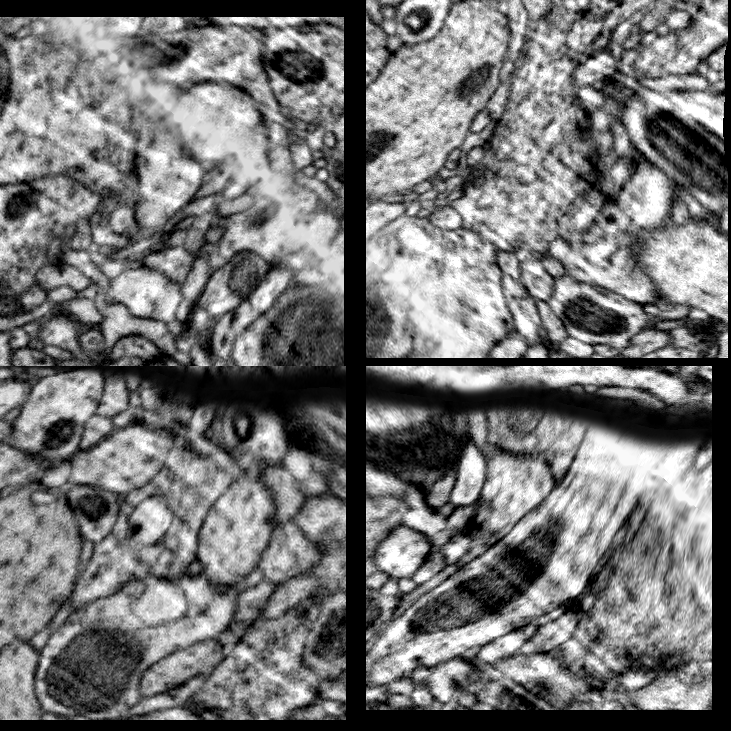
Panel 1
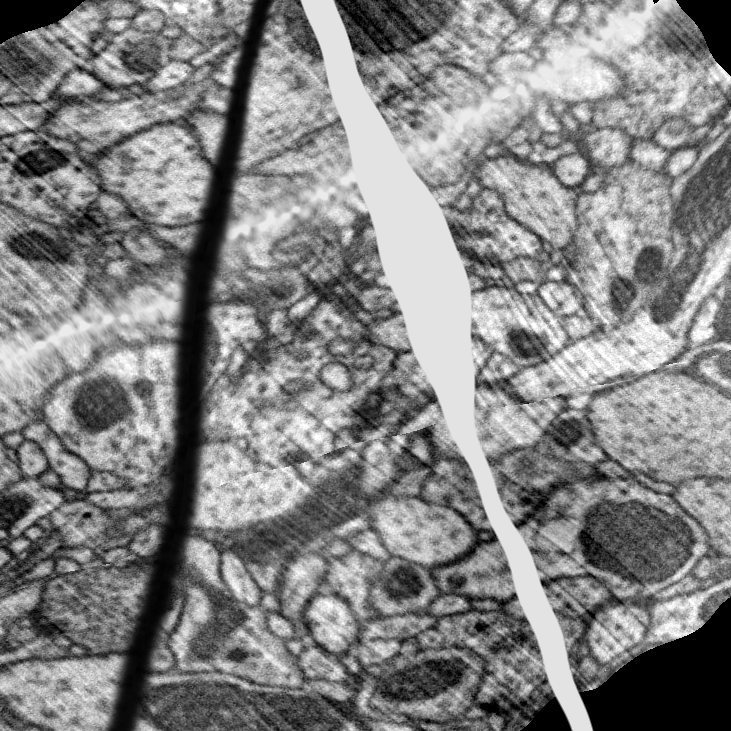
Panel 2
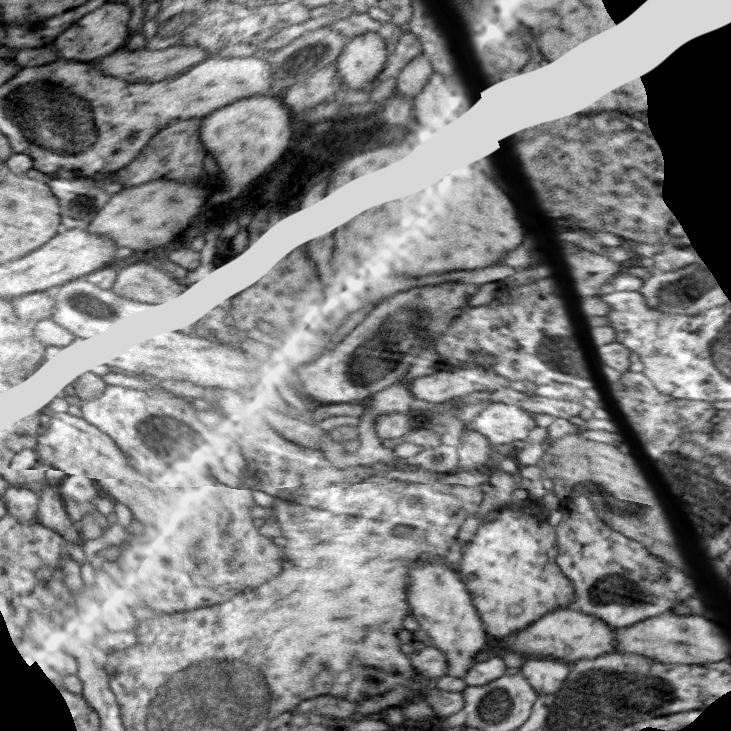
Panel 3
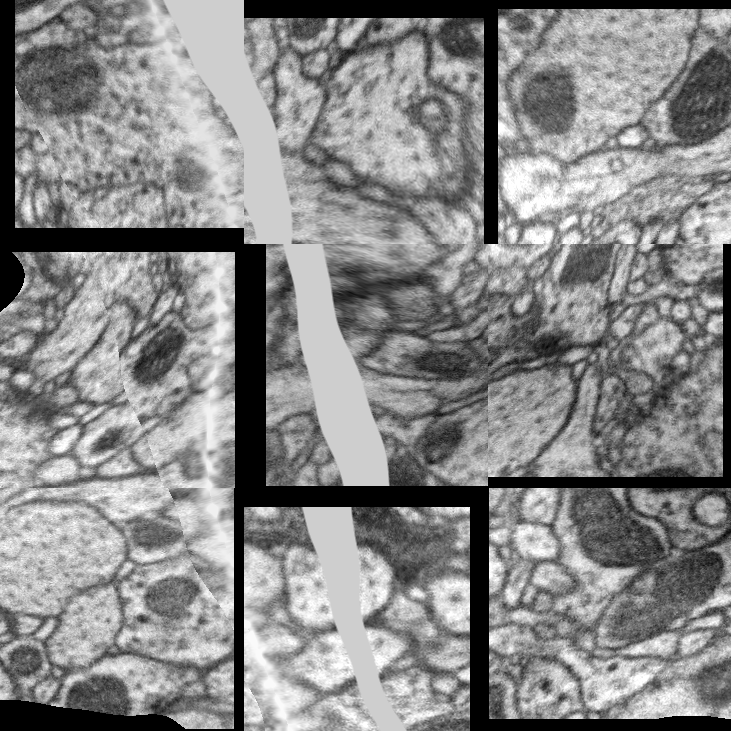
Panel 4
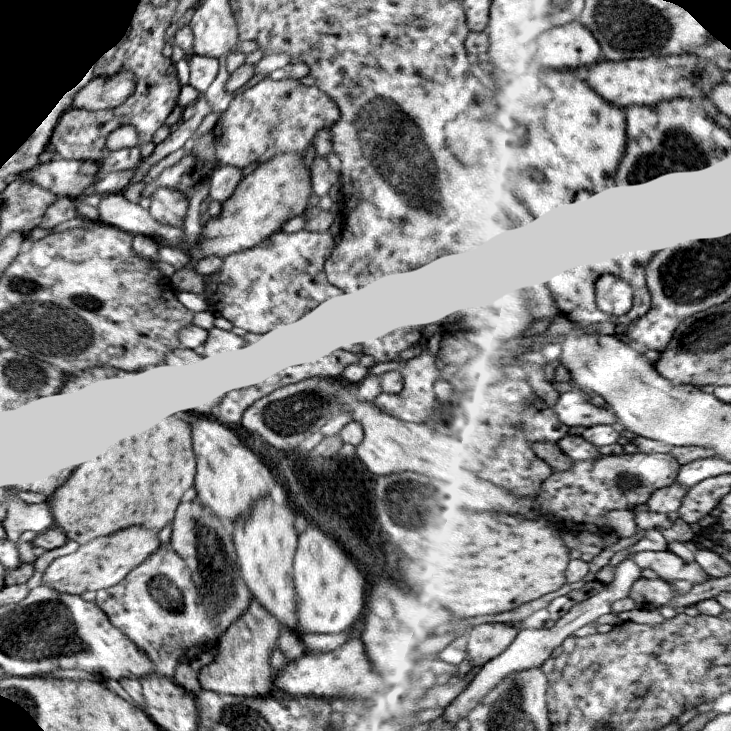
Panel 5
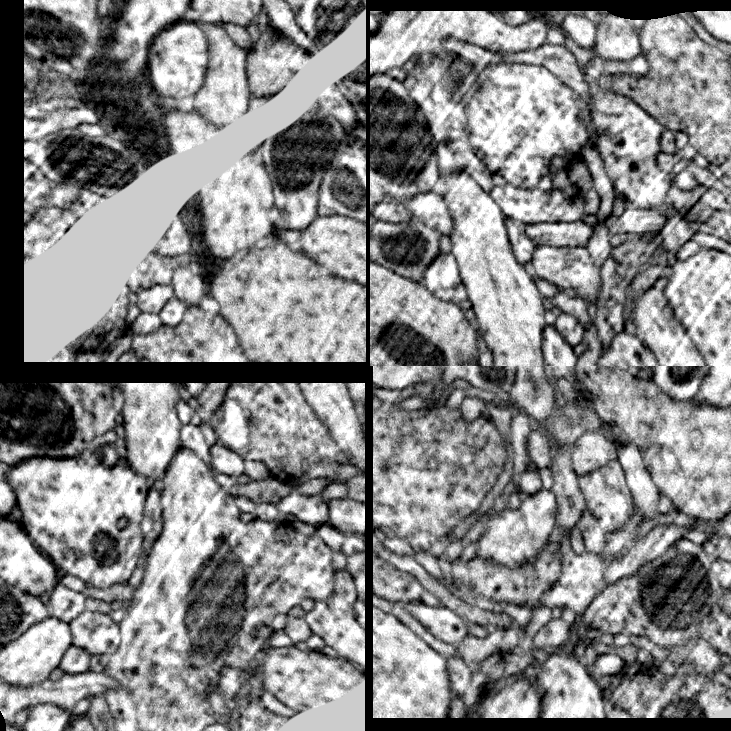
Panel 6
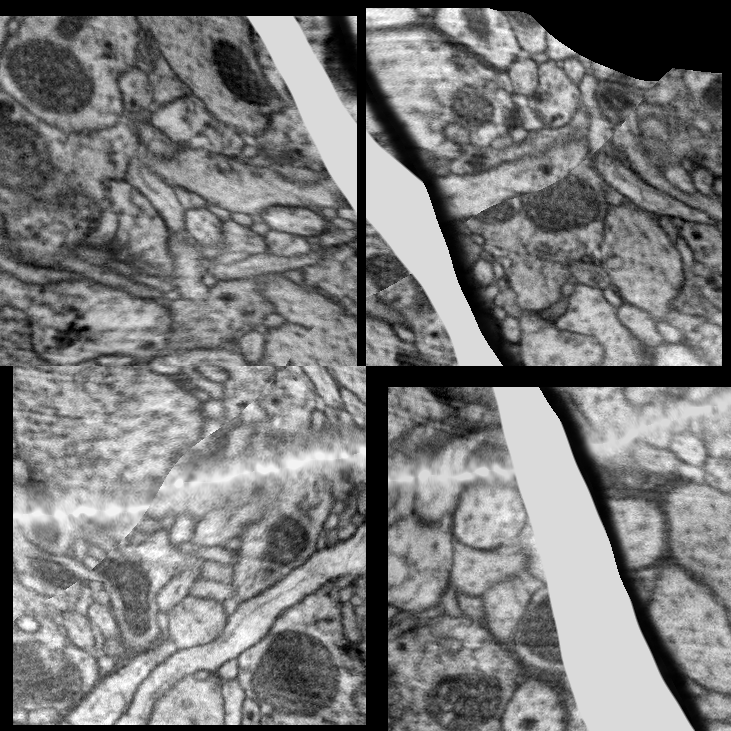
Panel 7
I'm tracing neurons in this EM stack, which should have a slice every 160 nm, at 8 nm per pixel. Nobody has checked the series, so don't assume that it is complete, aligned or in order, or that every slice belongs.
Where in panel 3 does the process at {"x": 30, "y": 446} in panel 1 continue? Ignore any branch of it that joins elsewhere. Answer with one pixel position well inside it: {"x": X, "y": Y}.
{"x": 93, "y": 313}

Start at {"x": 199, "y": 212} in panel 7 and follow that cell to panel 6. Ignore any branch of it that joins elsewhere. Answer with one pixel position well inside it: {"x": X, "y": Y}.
{"x": 572, "y": 269}

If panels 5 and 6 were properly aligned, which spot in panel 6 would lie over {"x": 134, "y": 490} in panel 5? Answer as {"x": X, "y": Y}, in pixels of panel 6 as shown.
{"x": 311, "y": 295}

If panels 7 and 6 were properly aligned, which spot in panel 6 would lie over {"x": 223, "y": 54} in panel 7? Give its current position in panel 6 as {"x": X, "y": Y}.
{"x": 377, "y": 328}

